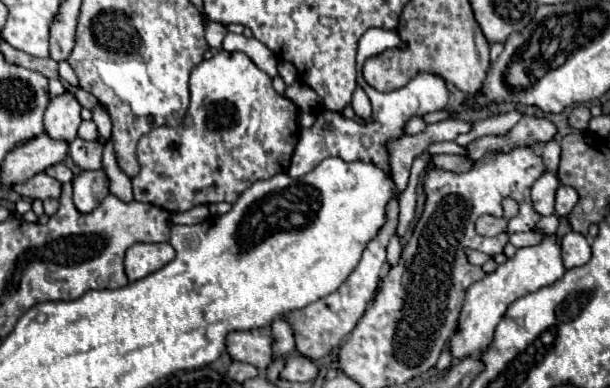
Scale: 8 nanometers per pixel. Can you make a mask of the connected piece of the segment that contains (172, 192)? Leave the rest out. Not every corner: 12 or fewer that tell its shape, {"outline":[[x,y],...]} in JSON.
{"outline":[[245,52],[137,144],[137,202],[235,202],[287,172],[297,106]]}

